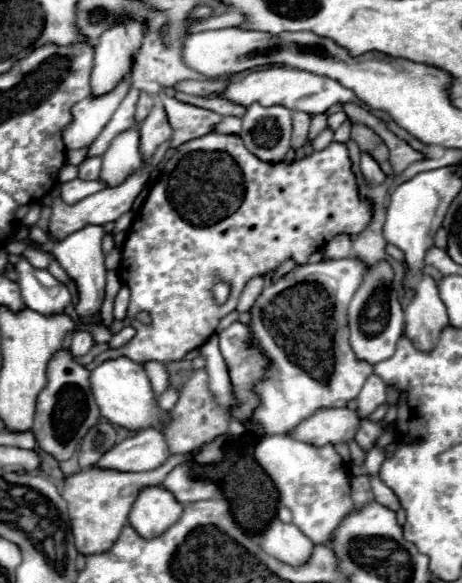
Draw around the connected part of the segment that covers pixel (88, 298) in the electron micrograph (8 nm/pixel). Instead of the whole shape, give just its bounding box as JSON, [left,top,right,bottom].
[45,225,107,323]

